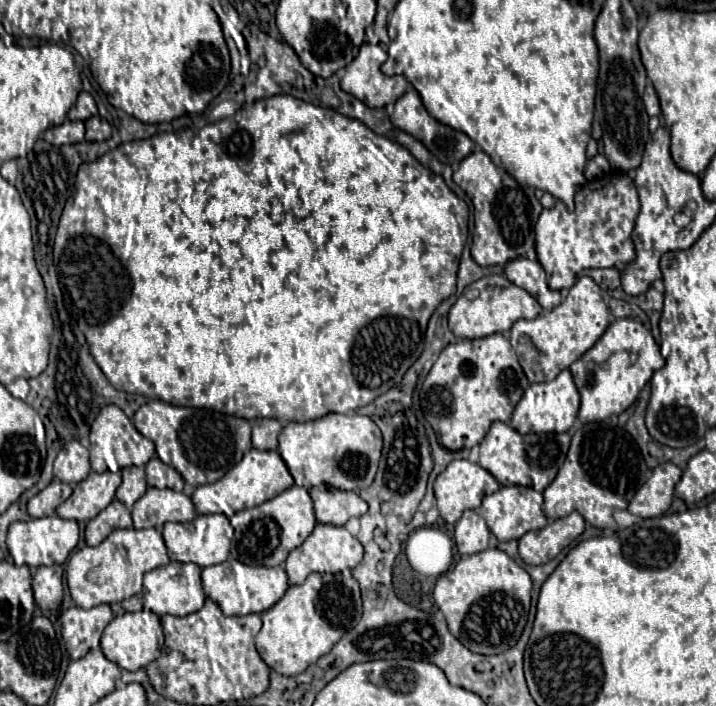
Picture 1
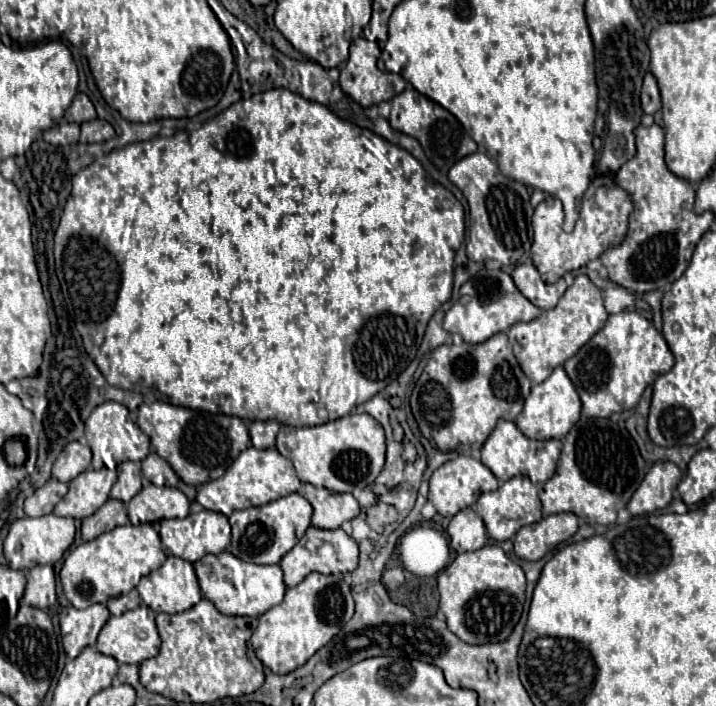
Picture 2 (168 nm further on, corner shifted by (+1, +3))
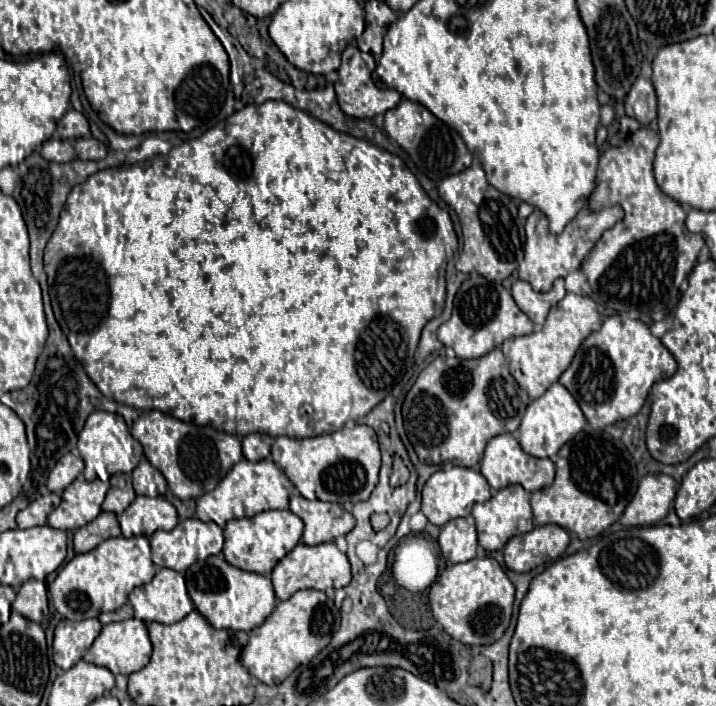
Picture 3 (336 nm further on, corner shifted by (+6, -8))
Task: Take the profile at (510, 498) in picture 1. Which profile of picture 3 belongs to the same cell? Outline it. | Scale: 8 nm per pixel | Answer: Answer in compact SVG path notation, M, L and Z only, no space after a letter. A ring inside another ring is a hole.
M519 484L507 486L503 490L497 490L487 502L483 504L475 504L473 506L473 520L477 526L477 536L479 536L479 544L487 550L487 552L495 552L495 550L503 550L503 546L507 544L509 538L513 538L515 534L525 534L531 532L535 528L533 524L533 512L529 506L529 492L523 490Z

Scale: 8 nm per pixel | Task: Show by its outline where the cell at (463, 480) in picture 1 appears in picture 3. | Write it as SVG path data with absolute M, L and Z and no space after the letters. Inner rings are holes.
M453 466L449 470L441 470L435 472L427 484L423 486L421 492L423 498L423 506L421 512L427 516L427 520L435 526L443 526L453 518L463 518L471 514L473 504L477 502L485 502L491 498L491 488L487 484L487 480L481 476L481 472L477 472L475 468L465 468L465 466Z

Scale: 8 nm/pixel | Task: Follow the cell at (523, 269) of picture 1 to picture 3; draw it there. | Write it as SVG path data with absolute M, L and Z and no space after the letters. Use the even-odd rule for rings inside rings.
M561 278L553 284L553 288L549 292L535 292L531 288L531 284L523 282L523 280L517 280L511 288L511 294L513 294L517 306L539 326L545 322L549 308L553 304L557 304L565 296L565 292L567 290L565 290L565 284Z

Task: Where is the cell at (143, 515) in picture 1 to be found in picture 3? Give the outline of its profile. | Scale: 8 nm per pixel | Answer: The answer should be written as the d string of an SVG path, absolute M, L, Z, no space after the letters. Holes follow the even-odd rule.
M137 496L133 504L118 517L122 535L151 536L157 530L173 530L179 524L175 506L163 496Z

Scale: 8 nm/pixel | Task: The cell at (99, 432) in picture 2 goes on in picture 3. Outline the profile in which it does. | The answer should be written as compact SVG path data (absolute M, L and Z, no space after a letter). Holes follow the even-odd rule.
M103 410L89 414L89 420L85 422L85 428L79 434L79 444L77 446L79 446L81 458L85 460L85 472L78 478L101 480L101 482L109 484L109 487L109 479L113 474L131 472L143 457L143 447L129 434L125 420L119 414L111 414L111 412L103 412Z

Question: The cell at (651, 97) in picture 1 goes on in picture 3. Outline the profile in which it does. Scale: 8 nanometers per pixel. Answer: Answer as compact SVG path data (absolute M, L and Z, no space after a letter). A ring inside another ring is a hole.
M639 76L625 98L625 112L629 118L635 118L641 126L647 126L657 118L657 98L651 80Z

